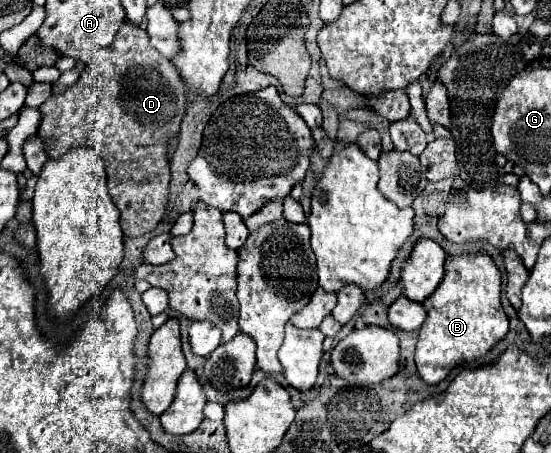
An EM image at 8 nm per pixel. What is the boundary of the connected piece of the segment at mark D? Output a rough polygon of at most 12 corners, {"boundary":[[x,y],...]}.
{"boundary":[[126,21],[40,105],[60,159],[98,149],[126,237],[166,213],[178,69]]}

